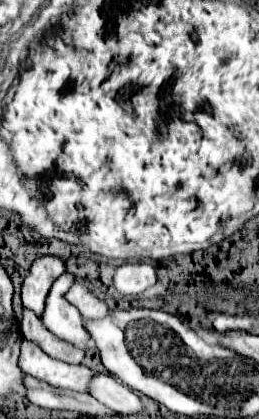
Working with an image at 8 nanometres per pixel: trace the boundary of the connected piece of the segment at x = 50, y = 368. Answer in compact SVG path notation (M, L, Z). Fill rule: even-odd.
M21 340L21 356L19 356L19 368L23 368L25 374L31 374L55 388L69 388L75 392L87 392L87 382L93 376L93 372L83 364L65 364L61 360L55 360L47 356L39 344L33 344L29 340Z

